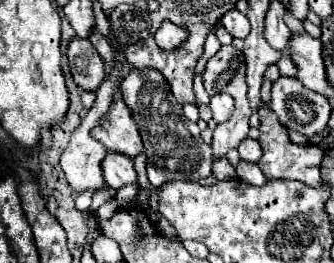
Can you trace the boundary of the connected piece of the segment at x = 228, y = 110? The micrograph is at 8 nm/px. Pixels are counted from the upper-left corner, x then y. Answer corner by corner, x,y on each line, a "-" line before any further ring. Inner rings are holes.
216,93
212,95
210,99
210,109
212,109
212,115
214,115
214,121
216,123
224,123
232,117
234,113
234,101
230,95
226,93

